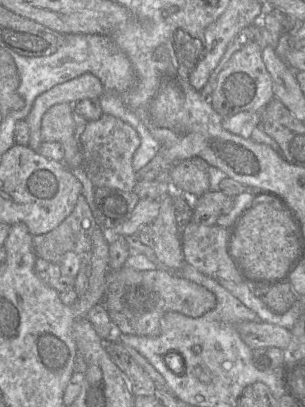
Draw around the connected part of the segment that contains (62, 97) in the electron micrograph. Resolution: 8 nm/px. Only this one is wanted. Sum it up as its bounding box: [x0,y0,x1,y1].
[26,73,104,151]

